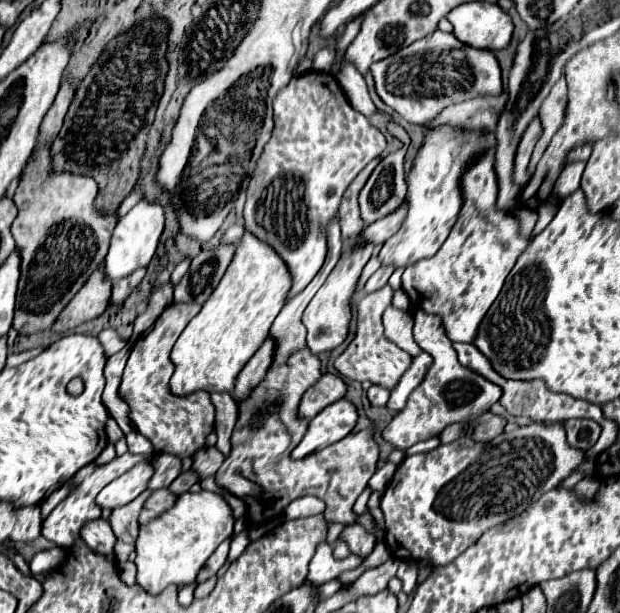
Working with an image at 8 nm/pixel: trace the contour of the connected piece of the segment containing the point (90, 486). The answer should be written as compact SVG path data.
M125 453L123 457L115 457L115 459L113 459L111 463L107 463L107 465L97 467L97 465L89 463L87 467L83 467L81 471L77 471L77 475L73 477L73 483L77 483L75 491L73 491L63 503L59 503L59 505L51 511L51 515L43 521L43 531L41 531L41 535L43 535L45 539L53 541L53 543L55 543L57 547L61 547L61 549L71 549L71 547L75 545L75 541L79 539L79 529L81 529L85 523L89 523L89 521L93 521L93 519L97 519L97 517L101 515L101 507L97 507L97 503L95 503L95 497L99 495L99 491L101 491L109 481L113 481L117 475L125 473L129 467L133 467L133 463L139 463L139 461L151 461L151 457L141 457L141 455Z

